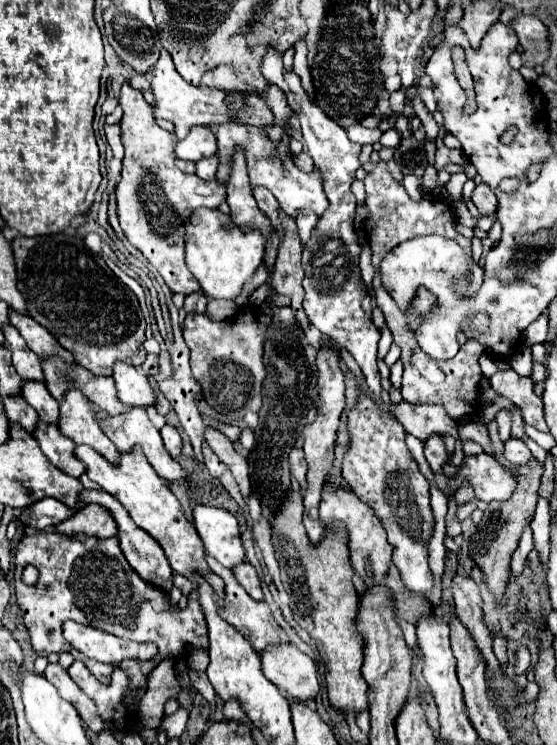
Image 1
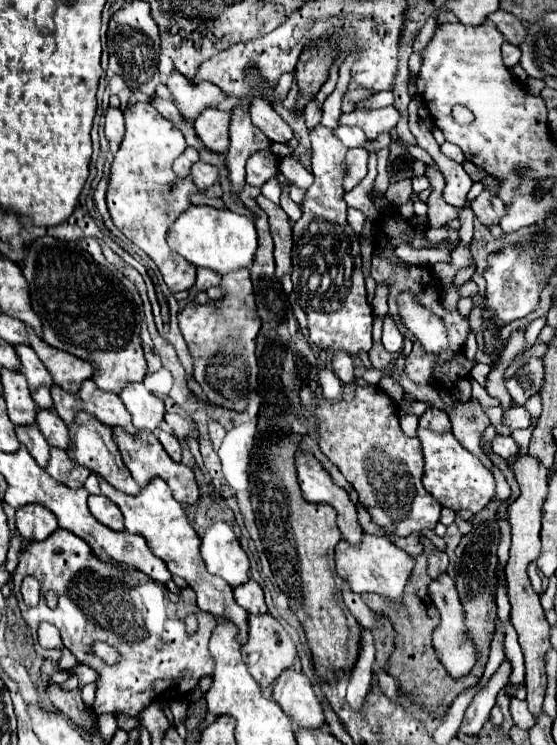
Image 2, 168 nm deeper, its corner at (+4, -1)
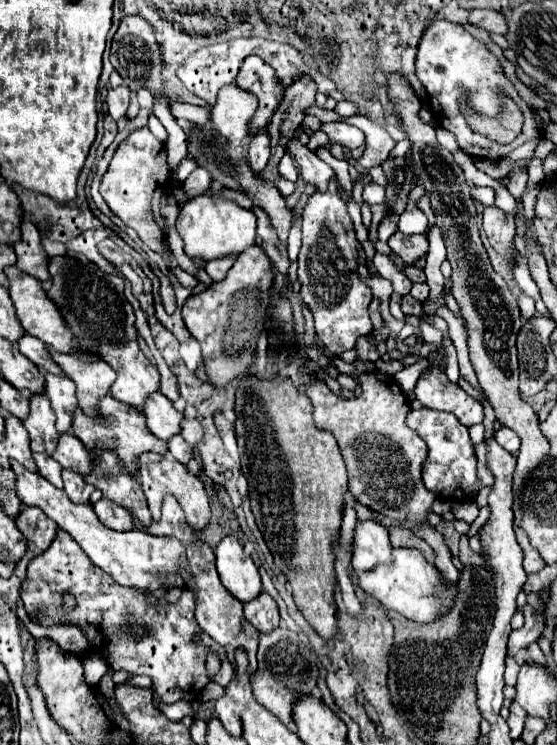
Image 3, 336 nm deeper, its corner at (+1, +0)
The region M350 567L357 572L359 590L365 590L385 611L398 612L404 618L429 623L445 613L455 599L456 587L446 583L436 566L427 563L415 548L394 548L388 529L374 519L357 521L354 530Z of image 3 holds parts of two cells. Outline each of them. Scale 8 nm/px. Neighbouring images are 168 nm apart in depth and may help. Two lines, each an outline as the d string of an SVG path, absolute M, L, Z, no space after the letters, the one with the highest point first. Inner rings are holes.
M374 519L357 521L354 530L352 560L355 572L369 571L377 565L392 563L392 545L388 529Z
M392 547L392 563L374 566L369 571L357 573L359 590L365 590L385 611L398 612L404 618L420 623L429 623L445 613L455 599L456 587L446 583L436 566L427 563L415 548Z

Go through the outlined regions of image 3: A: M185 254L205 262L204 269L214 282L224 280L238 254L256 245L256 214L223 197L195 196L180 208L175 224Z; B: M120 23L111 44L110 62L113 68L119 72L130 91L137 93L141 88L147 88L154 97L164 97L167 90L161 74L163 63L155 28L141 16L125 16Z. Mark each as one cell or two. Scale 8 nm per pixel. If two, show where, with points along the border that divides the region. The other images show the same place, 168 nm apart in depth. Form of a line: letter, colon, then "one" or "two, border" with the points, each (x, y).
A: two, border (236, 256), (234, 254), (228, 255), (218, 259), (211, 259), (205, 263)
B: one

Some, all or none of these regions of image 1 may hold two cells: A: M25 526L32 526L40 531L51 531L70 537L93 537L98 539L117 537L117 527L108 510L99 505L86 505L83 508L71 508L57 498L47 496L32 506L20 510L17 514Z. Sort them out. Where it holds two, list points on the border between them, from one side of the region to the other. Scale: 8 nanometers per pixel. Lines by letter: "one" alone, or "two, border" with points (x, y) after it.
A: two, border (76, 508), (71, 515), (51, 525), (47, 530)

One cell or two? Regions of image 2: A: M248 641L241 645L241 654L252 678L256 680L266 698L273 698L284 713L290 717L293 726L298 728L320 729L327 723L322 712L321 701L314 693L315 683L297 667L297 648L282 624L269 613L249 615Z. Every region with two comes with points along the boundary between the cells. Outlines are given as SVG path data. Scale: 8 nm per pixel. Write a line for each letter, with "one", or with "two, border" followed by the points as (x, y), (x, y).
A: two, border (296, 667), (285, 670), (275, 681), (272, 686), (273, 697)

